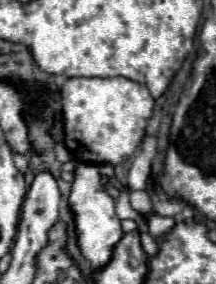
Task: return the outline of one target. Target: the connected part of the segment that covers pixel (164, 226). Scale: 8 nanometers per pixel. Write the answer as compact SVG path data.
M151 213L151 215L143 217L143 221L149 227L149 233L151 233L153 239L157 239L159 235L165 235L175 225L173 217L163 217L163 215L157 215L157 213Z

